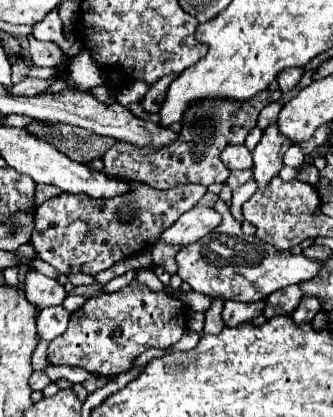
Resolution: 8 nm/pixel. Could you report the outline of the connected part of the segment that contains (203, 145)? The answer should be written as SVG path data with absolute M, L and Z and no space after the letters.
M261 92L257 98L249 98L249 102L237 102L231 98L201 98L187 106L185 116L181 120L181 132L175 142L163 148L139 148L131 146L129 142L117 142L111 150L105 152L105 174L107 176L119 176L127 180L145 182L159 190L169 190L179 184L201 184L211 186L215 182L225 182L231 174L229 168L221 162L219 154L229 144L243 144L247 138L247 132L255 128L259 112L281 98L281 92Z

